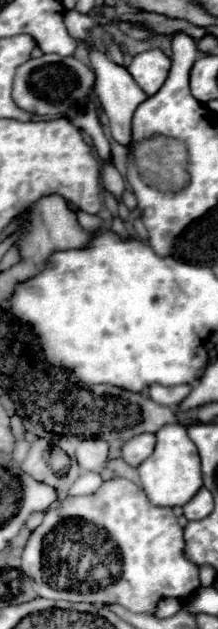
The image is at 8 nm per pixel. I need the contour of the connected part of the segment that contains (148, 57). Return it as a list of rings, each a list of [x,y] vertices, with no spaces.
[[[161,49],[139,53],[133,57],[133,63],[129,65],[131,77],[147,95],[155,95],[161,89],[169,69],[171,69],[171,59]]]

